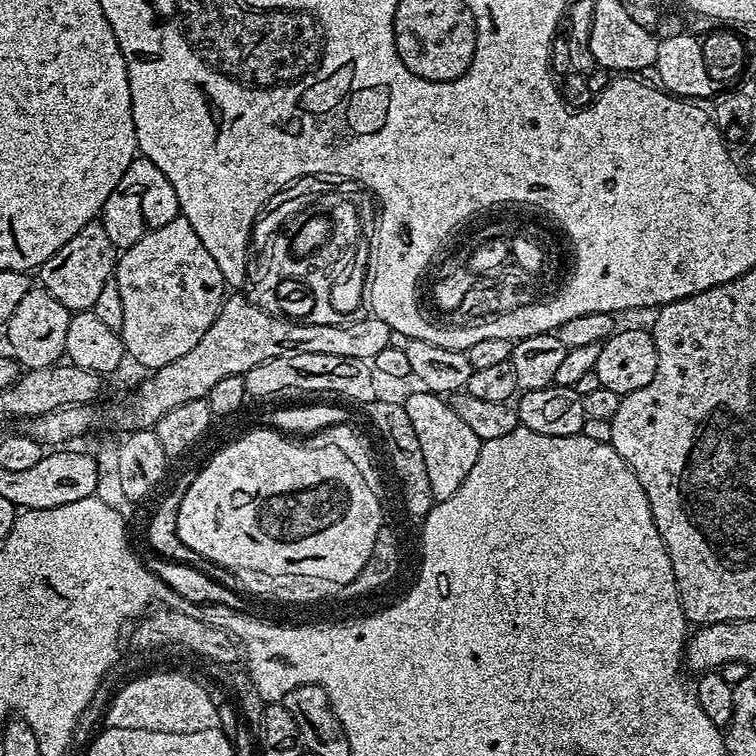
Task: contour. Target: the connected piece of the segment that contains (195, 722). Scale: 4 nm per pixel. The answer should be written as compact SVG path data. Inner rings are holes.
M152 670L149 676L142 676L130 683L128 683L114 698L104 722L102 722L103 732L149 732L154 730L155 732L173 732L174 734L194 734L194 730L210 730L217 727L221 722L220 712L216 709L216 704L212 701L212 696L195 680L192 676L187 676L184 672L156 672L160 670Z

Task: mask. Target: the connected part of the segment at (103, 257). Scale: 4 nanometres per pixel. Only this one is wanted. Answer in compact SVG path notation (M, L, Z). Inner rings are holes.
M93 222L82 226L82 230L78 230L78 234L74 234L74 238L70 238L70 242L58 250L58 254L54 254L38 269L39 283L54 294L54 298L58 298L58 302L62 302L69 312L86 312L94 306L102 286L113 279L117 259L118 249L110 242L103 223Z

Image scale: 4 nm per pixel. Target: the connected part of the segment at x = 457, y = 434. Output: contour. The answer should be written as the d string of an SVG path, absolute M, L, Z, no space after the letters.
M415 390L402 400L406 410L406 418L410 418L410 426L414 426L414 435L418 437L418 447L422 450L422 459L426 461L426 475L430 477L430 490L437 501L450 498L462 482L466 482L466 474L478 462L481 440L458 414L454 414L451 403L443 395L434 392Z

